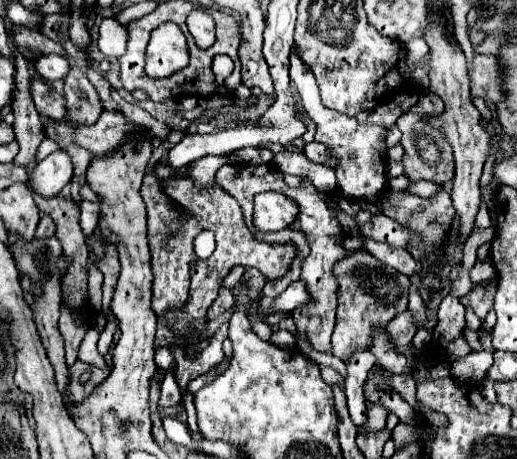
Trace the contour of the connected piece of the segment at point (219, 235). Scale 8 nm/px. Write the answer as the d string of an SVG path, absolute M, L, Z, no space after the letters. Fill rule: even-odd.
M183 177L183 179L167 179L163 187L165 187L165 193L177 205L181 205L183 209L189 209L189 213L193 213L199 219L203 229L213 231L215 241L217 241L217 247L215 247L215 251L209 259L199 261L191 269L191 291L189 291L187 305L179 311L175 309L175 311L165 313L165 319L169 321L169 327L175 333L191 333L191 331L201 331L203 329L203 325L207 323L205 313L207 313L209 305L215 301L223 277L235 265L255 267L265 275L265 279L277 279L277 277L283 277L287 273L287 269L291 265L291 259L295 255L293 245L267 245L267 243L261 243L261 241L253 239L251 231L247 229L247 225L243 221L243 213L241 213L239 203L229 193L225 193L219 185L201 189L191 179Z

